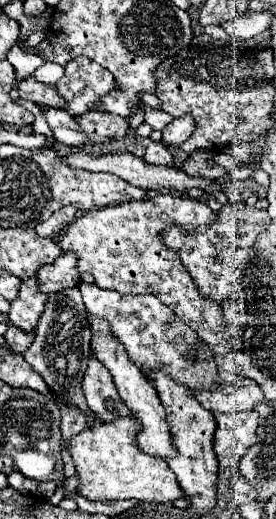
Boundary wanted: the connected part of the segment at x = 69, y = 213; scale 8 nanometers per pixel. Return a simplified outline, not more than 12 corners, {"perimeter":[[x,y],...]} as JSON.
{"perimeter":[[74,206],[54,212],[36,226],[44,238],[60,236],[76,220]]}

